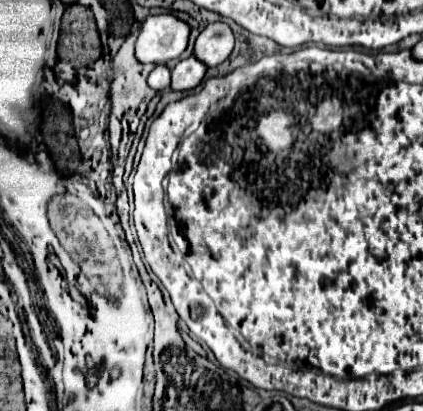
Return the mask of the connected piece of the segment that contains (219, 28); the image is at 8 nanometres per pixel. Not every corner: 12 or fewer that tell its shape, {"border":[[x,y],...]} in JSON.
{"border":[[227,23],[207,25],[193,55],[205,67],[217,67],[233,51]]}

